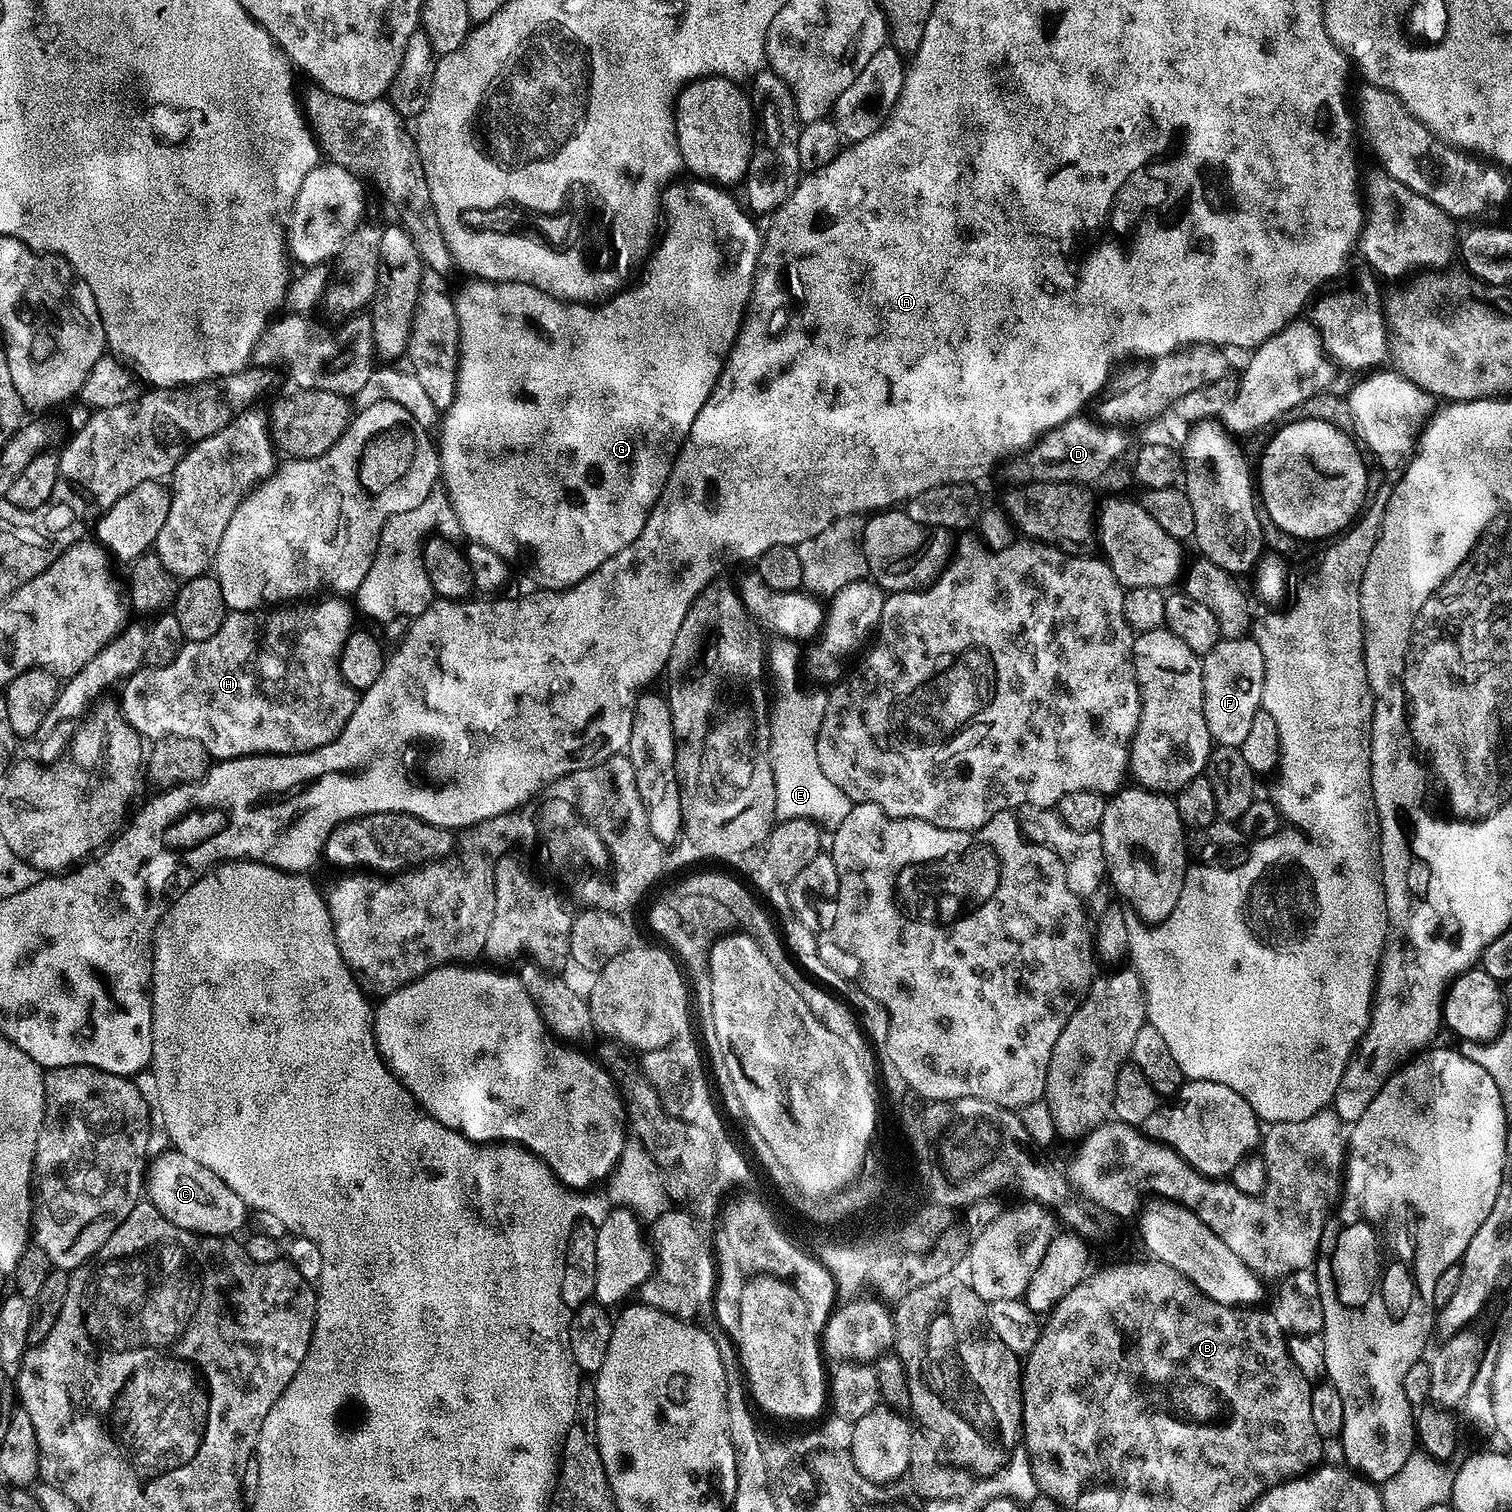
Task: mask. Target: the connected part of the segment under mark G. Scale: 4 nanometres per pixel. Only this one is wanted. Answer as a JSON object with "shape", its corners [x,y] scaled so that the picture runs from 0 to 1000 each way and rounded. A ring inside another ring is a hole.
{"shape":[[[466,118],[455,118],[458,119],[452,119],[450,122],[447,122],[448,120],[442,121],[438,128],[438,146],[438,147],[440,146],[442,149],[439,151],[439,157],[437,157],[437,162],[435,162],[435,159],[433,163],[431,165],[431,167],[432,166],[431,170],[429,172],[429,178],[427,179],[426,183],[421,188],[416,187],[415,189],[411,190],[409,192],[403,195],[399,200],[376,200],[375,198],[361,194],[352,188],[346,188],[345,187],[332,187],[329,188],[327,185],[318,185],[317,184],[313,185],[312,189],[308,192],[306,197],[302,196],[301,198],[302,207],[304,214],[304,243],[302,244],[302,265],[292,275],[292,284],[294,283],[292,292],[291,292],[292,319],[296,324],[297,331],[302,339],[301,346],[310,354],[309,356],[313,360],[318,360],[324,364],[327,364],[327,366],[331,368],[334,372],[344,370],[347,373],[352,373],[352,378],[354,380],[354,384],[357,386],[355,387],[358,390],[378,389],[382,385],[385,385],[385,382],[388,382],[393,377],[396,377],[396,374],[398,374],[398,372],[406,369],[409,366],[409,364],[414,364],[414,361],[417,361],[417,358],[419,358],[419,356],[422,356],[422,353],[425,353],[425,348],[427,348],[429,339],[435,332],[435,329],[438,327],[438,321],[440,321],[440,316],[443,316],[443,311],[446,308],[447,301],[450,299],[450,296],[452,294],[452,290],[456,287],[456,282],[459,279],[459,276],[462,276],[462,271],[464,271],[464,269],[467,269],[467,263],[470,263],[472,255],[476,252],[476,246],[479,244],[479,236],[484,232],[484,229],[489,224],[489,217],[492,215],[501,179],[503,162],[504,161],[503,151],[503,153],[500,151],[499,147],[492,141],[491,136],[481,127],[482,126],[481,124],[474,120],[469,120]]]}

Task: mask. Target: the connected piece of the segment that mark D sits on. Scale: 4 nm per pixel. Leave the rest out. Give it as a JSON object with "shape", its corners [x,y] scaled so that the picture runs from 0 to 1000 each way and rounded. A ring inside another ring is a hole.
{"shape":[[[720,274],[708,275],[702,282],[700,282],[692,286],[679,298],[679,300],[677,302],[678,304],[675,307],[675,312],[678,315],[677,317],[680,319],[691,317],[698,320],[720,321],[722,317],[725,317],[727,315],[731,314],[743,303],[743,298],[746,296],[746,288],[743,285],[744,284],[739,282],[737,280],[728,279],[725,276],[722,278]]]}

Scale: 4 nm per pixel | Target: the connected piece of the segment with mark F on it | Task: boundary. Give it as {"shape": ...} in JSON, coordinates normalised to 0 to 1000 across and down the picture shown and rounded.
{"shape":[[[822,421],[811,423],[808,422],[803,430],[795,435],[795,470],[798,472],[798,483],[807,493],[819,495],[829,478],[829,472],[835,470],[835,454],[837,451],[837,438],[832,425]]]}

